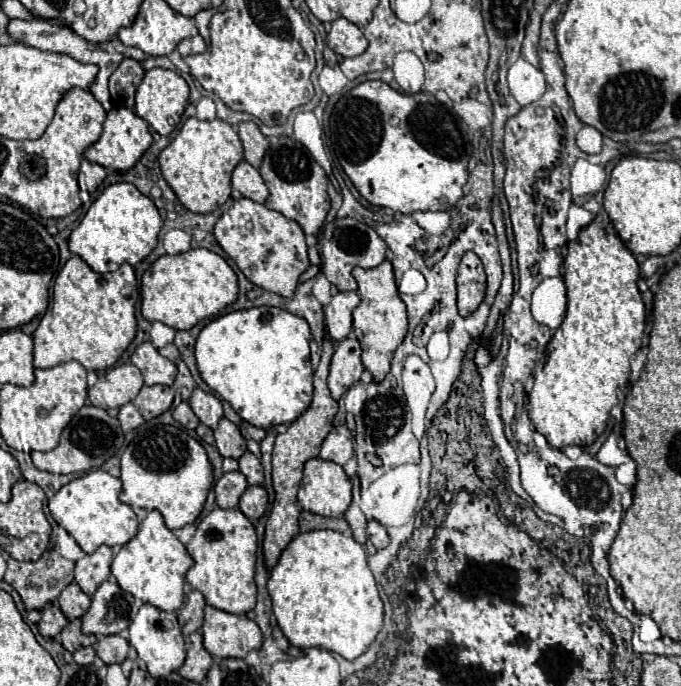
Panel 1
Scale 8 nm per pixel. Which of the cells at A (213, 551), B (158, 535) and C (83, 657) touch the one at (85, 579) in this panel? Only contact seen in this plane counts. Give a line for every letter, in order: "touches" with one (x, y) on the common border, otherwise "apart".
A: apart
B: touches (111, 564)
C: apart

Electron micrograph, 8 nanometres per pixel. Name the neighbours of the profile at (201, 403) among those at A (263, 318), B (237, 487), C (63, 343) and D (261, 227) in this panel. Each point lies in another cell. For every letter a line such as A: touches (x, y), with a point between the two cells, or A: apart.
A: touches (216, 394)
B: apart
C: apart
D: apart

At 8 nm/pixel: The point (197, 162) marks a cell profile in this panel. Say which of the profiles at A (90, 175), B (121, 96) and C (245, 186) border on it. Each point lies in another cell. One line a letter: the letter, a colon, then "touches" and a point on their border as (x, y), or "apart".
A: apart
B: apart
C: touches (235, 166)

